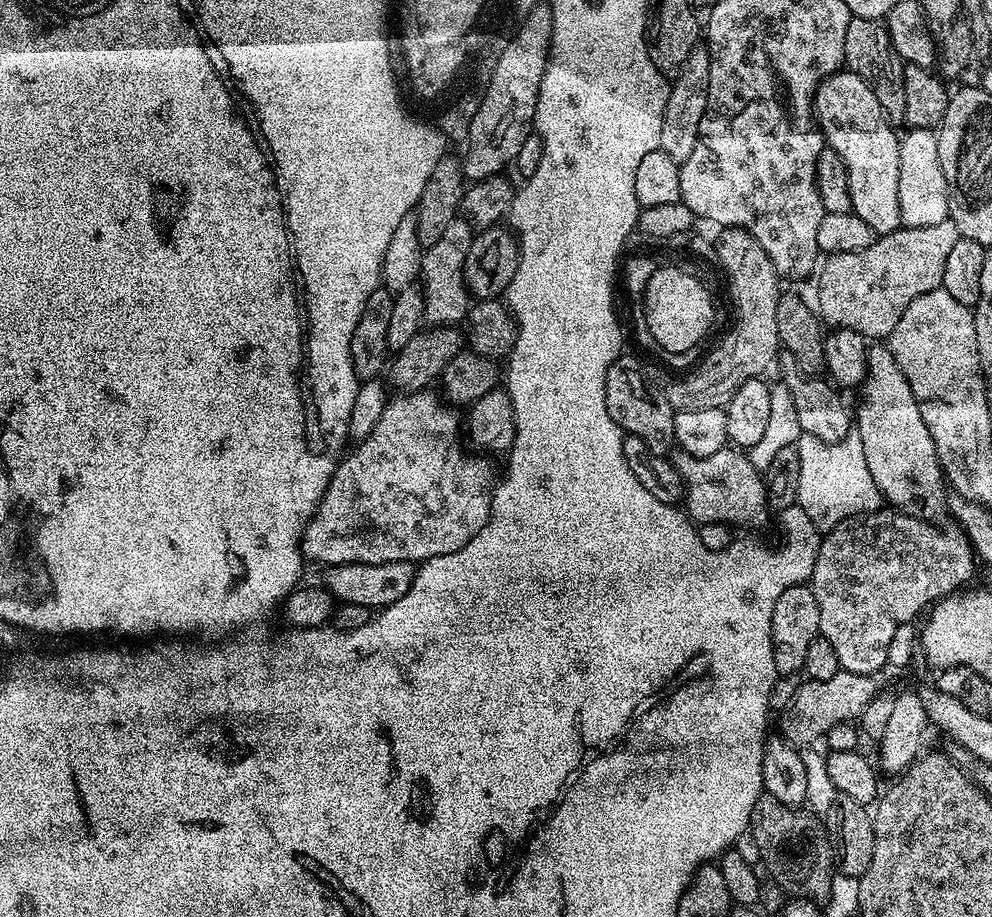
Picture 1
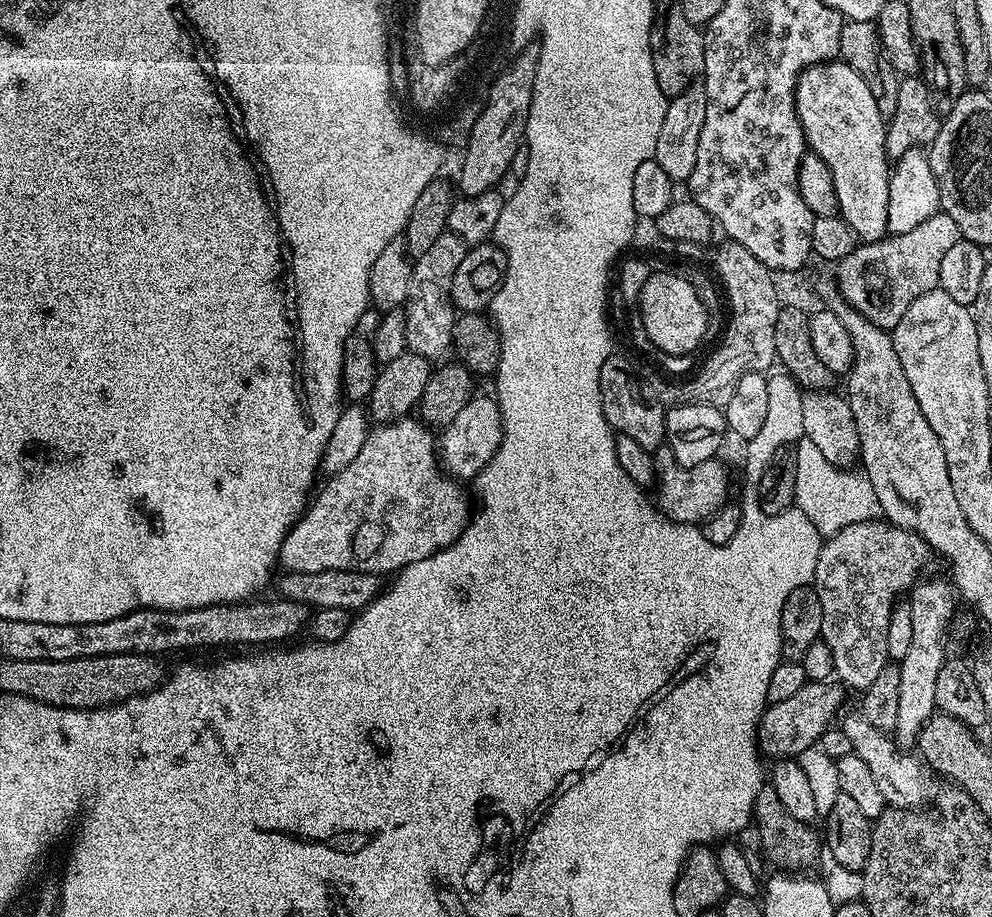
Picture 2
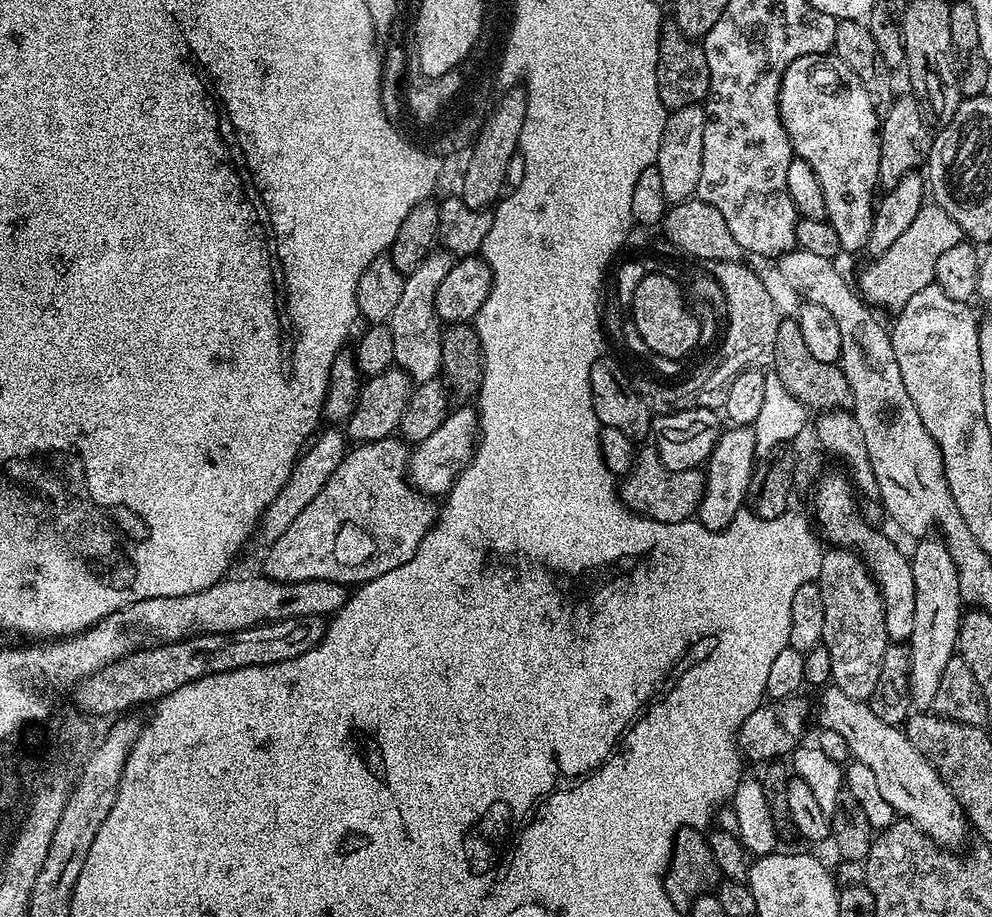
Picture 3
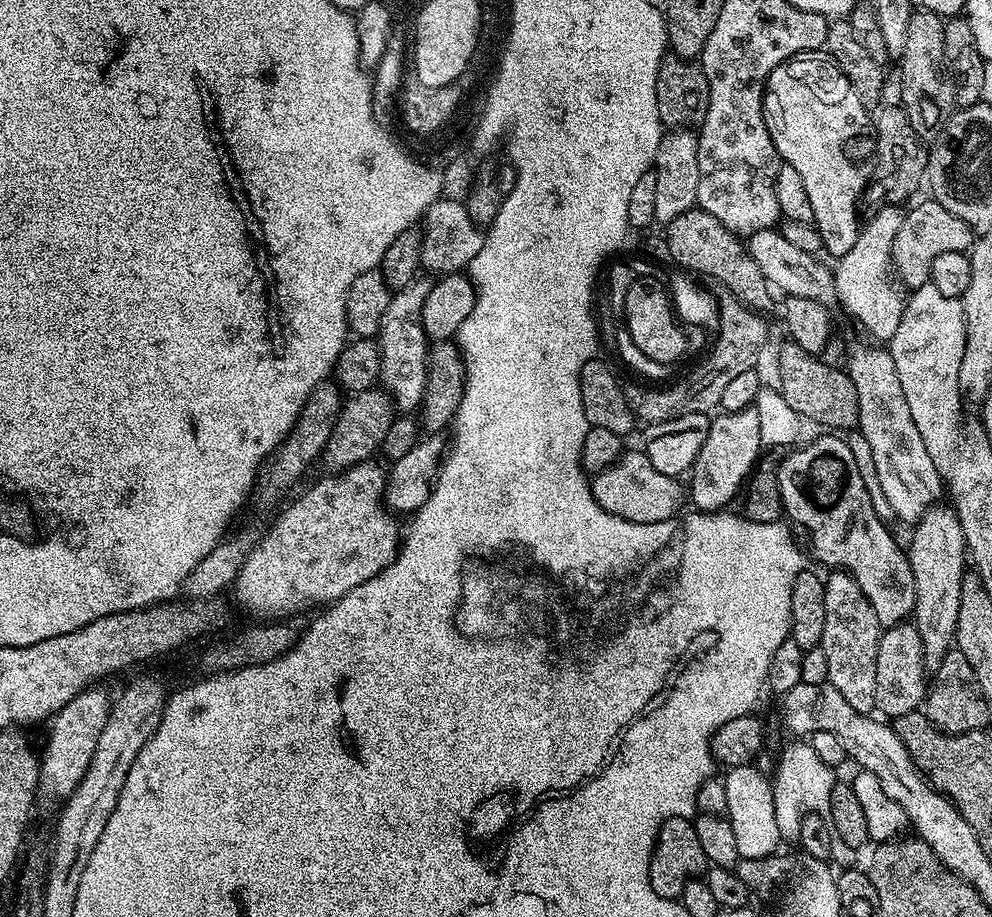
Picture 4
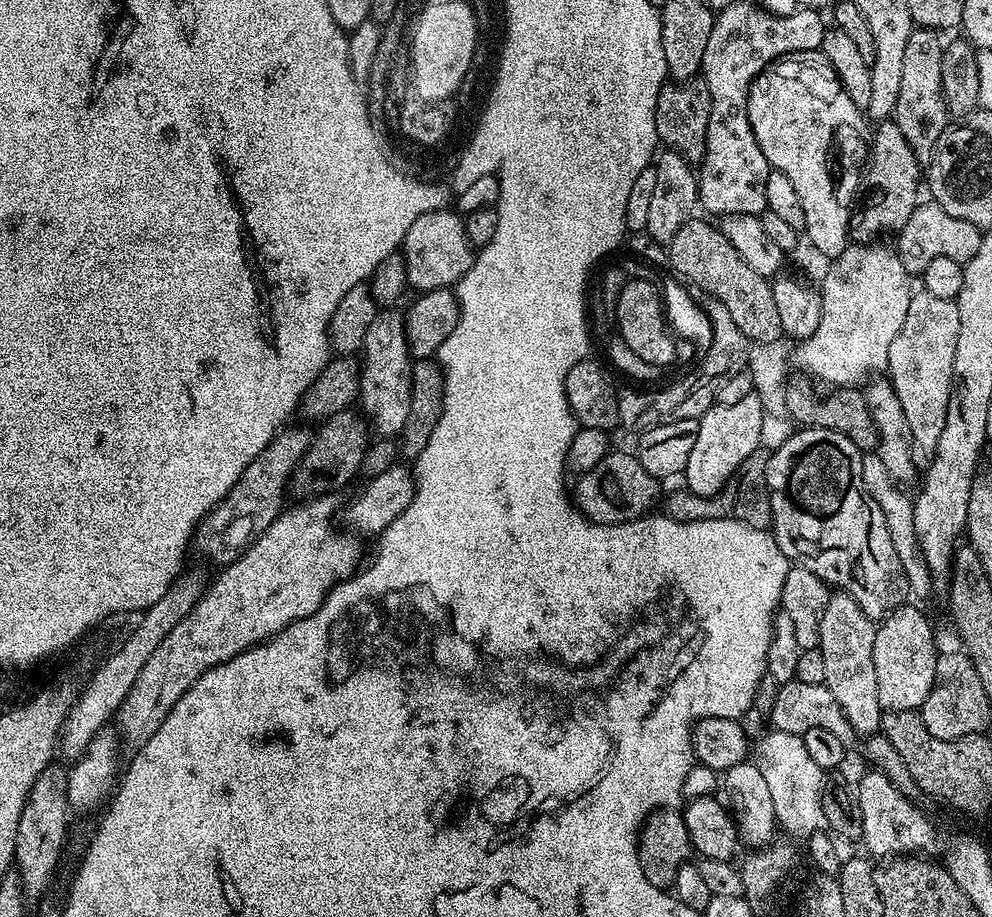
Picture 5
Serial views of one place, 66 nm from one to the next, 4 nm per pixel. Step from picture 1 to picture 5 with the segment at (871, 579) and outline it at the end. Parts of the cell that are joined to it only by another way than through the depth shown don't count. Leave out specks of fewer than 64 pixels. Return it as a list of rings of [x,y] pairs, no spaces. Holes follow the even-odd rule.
[[[833,591],[826,602],[826,614],[820,623],[822,659],[826,661],[826,684],[836,692],[837,700],[845,714],[853,722],[859,720],[879,721],[882,709],[878,702],[878,678],[874,678],[874,634],[877,625],[845,592]]]

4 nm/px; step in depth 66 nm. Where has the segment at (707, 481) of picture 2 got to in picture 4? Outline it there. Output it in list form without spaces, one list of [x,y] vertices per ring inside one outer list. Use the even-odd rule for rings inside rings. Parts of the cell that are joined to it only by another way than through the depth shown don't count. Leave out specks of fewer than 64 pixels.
[[[643,450],[621,452],[616,464],[595,473],[590,483],[594,498],[598,506],[602,506],[602,510],[635,524],[653,524],[673,519],[679,513],[676,511],[686,504],[685,485],[683,488],[677,477],[667,476],[661,474],[659,470],[654,470],[654,465]]]

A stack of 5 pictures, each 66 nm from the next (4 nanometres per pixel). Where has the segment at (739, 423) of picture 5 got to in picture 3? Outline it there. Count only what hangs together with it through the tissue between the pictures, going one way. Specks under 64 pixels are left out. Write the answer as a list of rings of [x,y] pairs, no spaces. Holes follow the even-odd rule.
[[[732,426],[727,430],[721,431],[718,442],[714,446],[714,450],[708,455],[706,467],[703,469],[704,474],[704,493],[700,499],[698,509],[698,523],[706,526],[706,530],[711,532],[720,532],[726,526],[730,526],[731,520],[738,514],[740,508],[745,507],[746,501],[749,499],[748,487],[753,469],[750,467],[757,463],[758,457],[755,448],[755,434],[753,429],[748,426]]]

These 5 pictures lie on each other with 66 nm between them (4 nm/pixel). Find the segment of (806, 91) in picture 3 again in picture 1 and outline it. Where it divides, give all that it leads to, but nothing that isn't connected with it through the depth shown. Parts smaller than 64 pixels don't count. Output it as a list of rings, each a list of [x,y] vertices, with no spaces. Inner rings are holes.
[[[841,70],[826,76],[816,85],[814,97],[816,123],[824,134],[824,143],[840,155],[844,177],[848,179],[848,203],[859,220],[866,222],[877,237],[901,227],[898,210],[898,132],[888,123],[886,114],[874,98],[874,90],[861,76]]]

